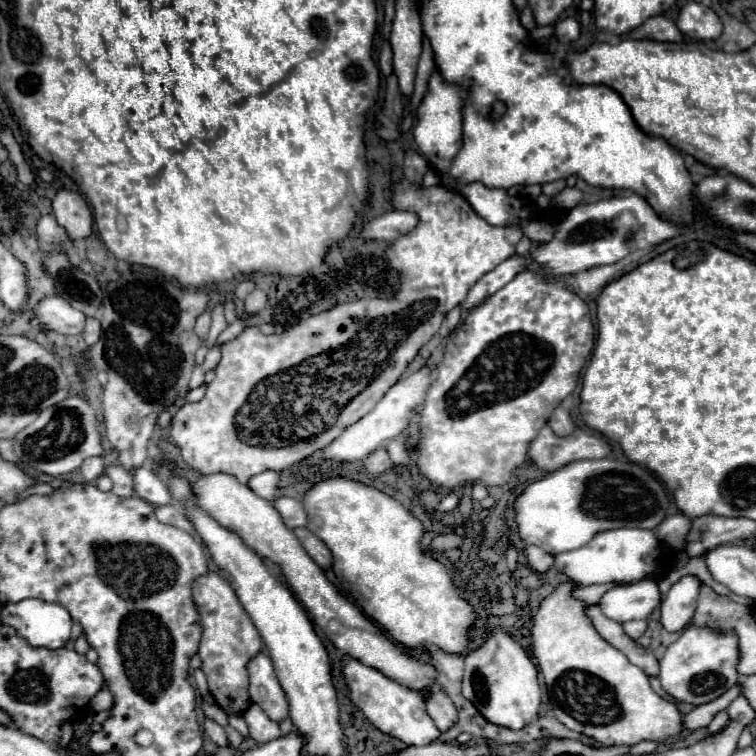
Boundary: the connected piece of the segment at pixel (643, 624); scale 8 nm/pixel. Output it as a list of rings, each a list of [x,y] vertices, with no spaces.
[[[641,619],[641,621],[627,621],[623,623],[623,631],[631,637],[631,639],[639,639],[643,635],[643,631],[647,629],[647,621]]]

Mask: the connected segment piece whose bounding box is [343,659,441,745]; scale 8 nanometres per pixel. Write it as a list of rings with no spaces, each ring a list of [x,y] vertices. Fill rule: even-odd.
[[[347,659],[343,667],[343,675],[351,689],[351,701],[365,713],[365,717],[383,733],[401,739],[407,745],[429,745],[439,739],[441,731],[429,717],[425,709],[425,701],[419,693],[397,685],[393,679],[385,677],[377,669],[365,667],[355,659]]]

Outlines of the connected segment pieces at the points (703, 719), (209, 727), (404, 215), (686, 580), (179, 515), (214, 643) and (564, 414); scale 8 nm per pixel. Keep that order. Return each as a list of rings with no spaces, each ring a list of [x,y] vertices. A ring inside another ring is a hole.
[[[735,685],[735,687],[731,687],[729,691],[725,691],[721,697],[717,697],[715,701],[695,707],[689,715],[685,715],[685,719],[683,719],[683,721],[685,721],[685,727],[687,727],[687,729],[701,729],[701,727],[707,727],[707,725],[711,723],[711,719],[715,717],[715,713],[727,709],[729,703],[731,703],[733,699],[737,699],[739,695],[741,695],[741,687]]]
[[[205,719],[203,721],[203,729],[205,729],[205,735],[213,743],[217,743],[219,747],[227,747],[227,733],[225,733],[225,729],[219,723],[215,723],[213,719]]]
[[[391,211],[381,217],[371,219],[363,227],[363,237],[377,239],[377,241],[395,241],[401,235],[407,235],[415,225],[419,223],[419,217],[411,211]]]
[[[693,575],[679,579],[661,601],[661,623],[667,631],[683,631],[695,613],[701,581]]]
[[[173,505],[155,507],[155,517],[157,517],[161,523],[169,523],[169,525],[175,525],[175,527],[179,527],[179,529],[185,529],[187,533],[193,533],[191,521],[183,515],[183,511],[181,511],[179,507],[173,507]]]
[[[207,573],[205,577],[199,577],[193,583],[193,599],[197,605],[197,611],[201,615],[201,625],[203,625],[203,637],[199,643],[199,657],[203,661],[203,673],[209,683],[209,691],[215,697],[215,703],[229,715],[237,713],[243,715],[245,709],[249,707],[249,679],[245,673],[245,665],[249,657],[257,655],[263,649],[263,641],[241,607],[235,591],[231,585],[217,573]]]
[[[557,407],[549,419],[549,427],[559,435],[559,437],[567,437],[575,431],[575,423],[571,421],[571,415],[567,409]]]

